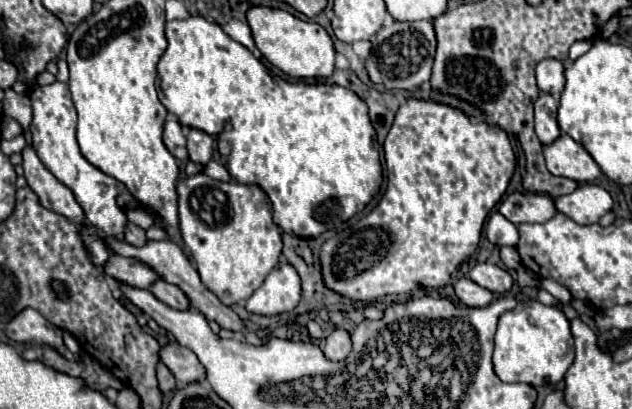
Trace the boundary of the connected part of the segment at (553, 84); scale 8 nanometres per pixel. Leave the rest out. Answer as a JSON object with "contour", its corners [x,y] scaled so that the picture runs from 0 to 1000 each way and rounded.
{"contour":[[[862,142],[850,156],[850,210],[856,225],[866,225],[872,235],[884,235],[894,210],[891,186],[891,156],[878,142]]]}

